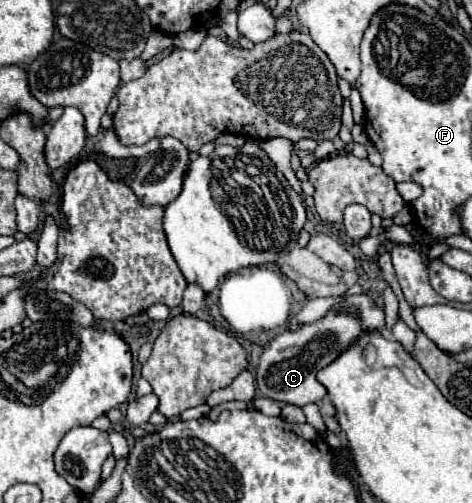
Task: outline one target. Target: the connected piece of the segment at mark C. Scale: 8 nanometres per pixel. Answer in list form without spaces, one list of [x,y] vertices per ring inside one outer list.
[[[346,295],[340,305],[332,307],[322,319],[314,323],[304,323],[296,331],[282,331],[274,337],[256,369],[256,381],[262,395],[292,405],[308,405],[326,397],[326,387],[316,379],[316,373],[330,365],[340,353],[352,347],[364,331],[380,331],[384,327],[384,309],[376,305],[370,295]]]

